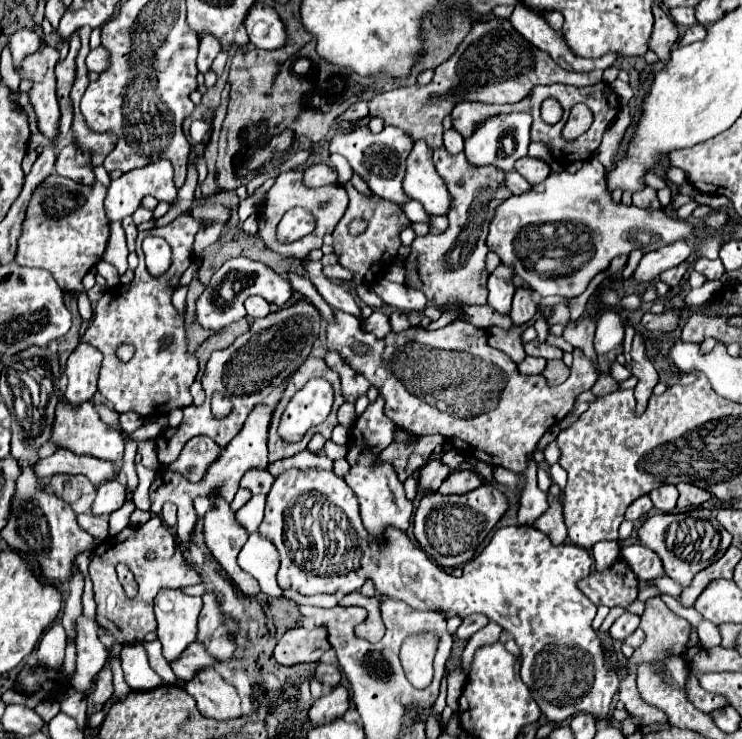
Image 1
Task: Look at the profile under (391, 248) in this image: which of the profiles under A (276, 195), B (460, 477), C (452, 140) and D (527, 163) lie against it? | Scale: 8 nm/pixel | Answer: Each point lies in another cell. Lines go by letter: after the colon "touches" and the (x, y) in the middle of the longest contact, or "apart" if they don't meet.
A: touches (345, 209)
B: apart
C: apart
D: apart

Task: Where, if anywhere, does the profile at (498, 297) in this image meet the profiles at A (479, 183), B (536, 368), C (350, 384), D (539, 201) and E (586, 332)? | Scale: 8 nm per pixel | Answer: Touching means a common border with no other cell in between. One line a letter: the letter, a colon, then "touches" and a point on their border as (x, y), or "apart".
A: touches (487, 288)
B: apart
C: apart
D: touches (509, 265)
E: apart

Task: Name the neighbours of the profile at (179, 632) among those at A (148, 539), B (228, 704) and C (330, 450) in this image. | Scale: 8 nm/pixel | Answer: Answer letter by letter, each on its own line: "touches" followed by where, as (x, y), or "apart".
A: touches (153, 601)
B: apart
C: apart

